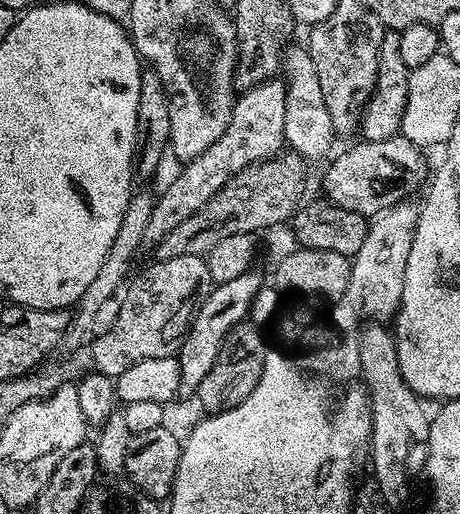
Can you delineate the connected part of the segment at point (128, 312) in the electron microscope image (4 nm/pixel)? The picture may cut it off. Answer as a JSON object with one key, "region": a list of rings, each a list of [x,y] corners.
{"region":[[[179,255],[179,259],[166,261],[154,260],[137,278],[134,276],[128,282],[123,296],[120,298],[119,319],[103,335],[93,337],[84,350],[88,368],[94,373],[102,373],[111,378],[117,378],[120,373],[127,371],[127,367],[135,367],[135,363],[143,363],[143,359],[159,359],[160,357],[174,356],[180,350],[181,339],[193,322],[193,315],[198,305],[209,296],[211,282],[207,263],[204,256]]]}

